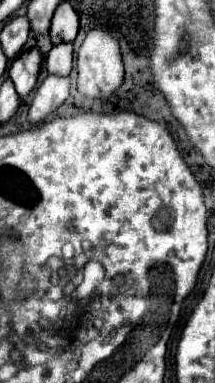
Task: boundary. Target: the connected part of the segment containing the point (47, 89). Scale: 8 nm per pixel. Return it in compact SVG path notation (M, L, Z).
M48 76L40 88L36 90L36 98L32 100L28 118L30 122L42 122L52 110L56 110L66 98L70 90L70 80L66 76Z

